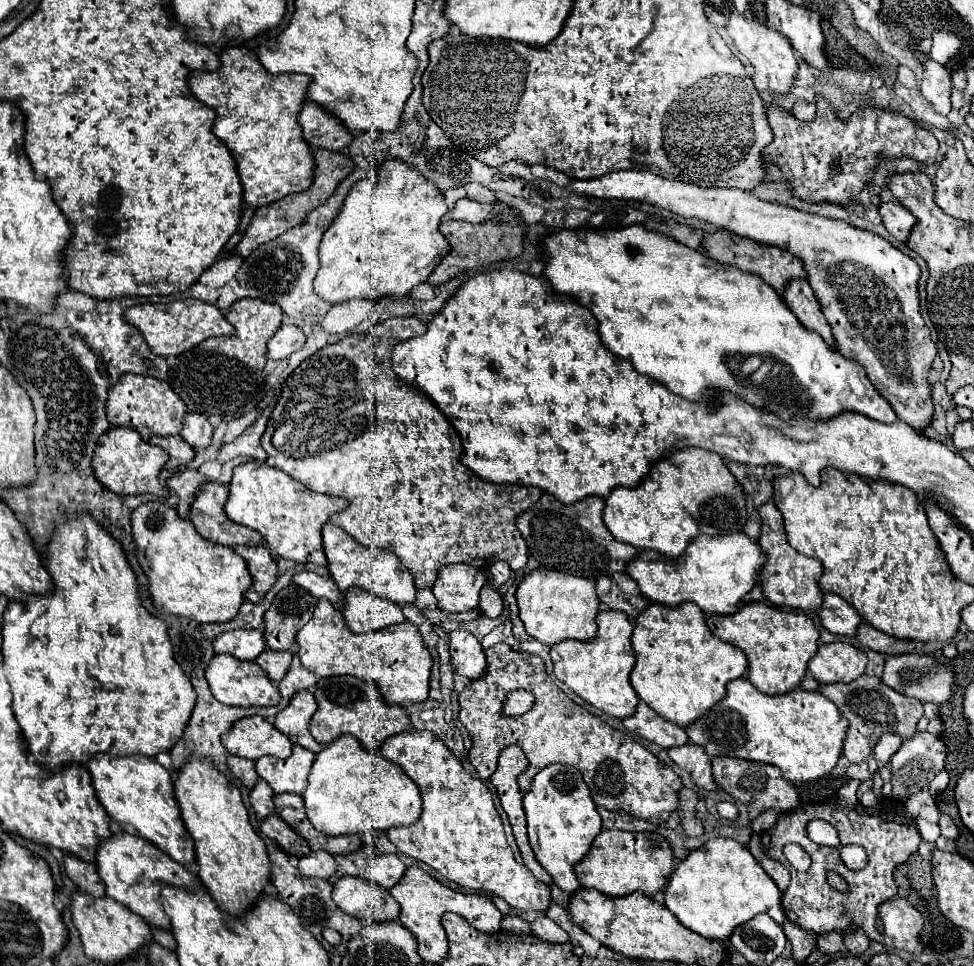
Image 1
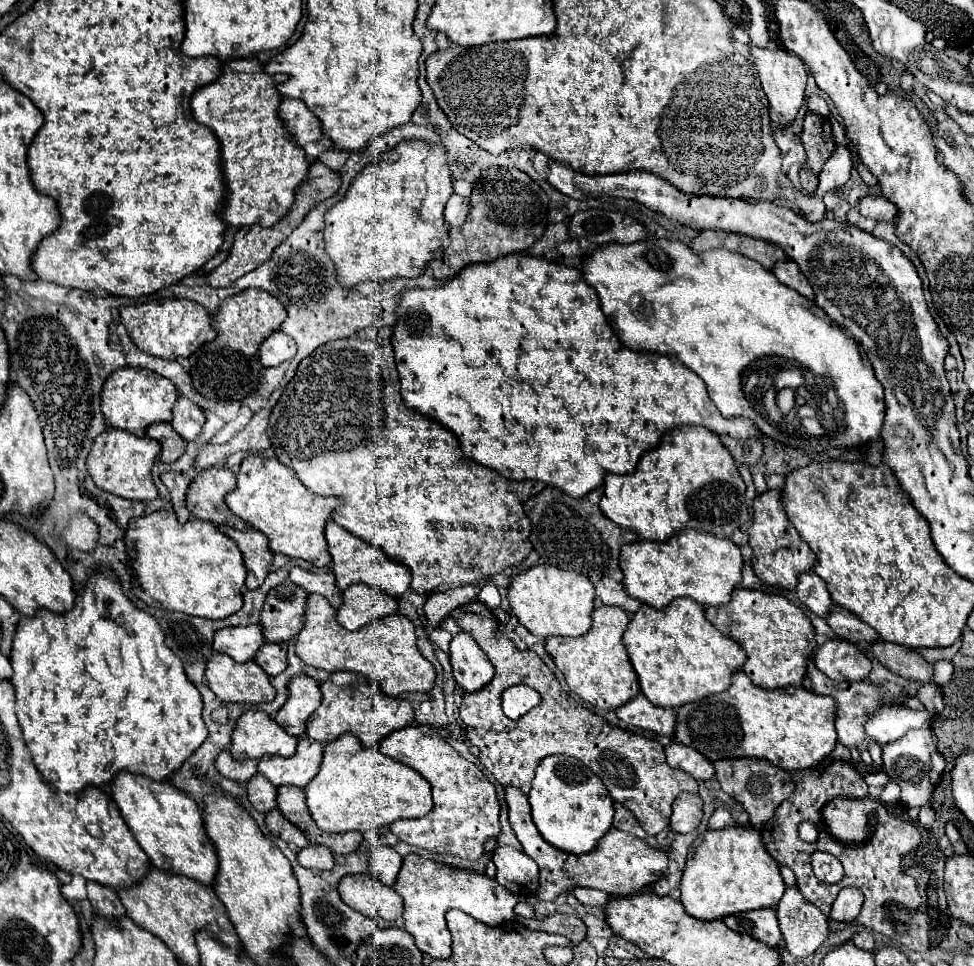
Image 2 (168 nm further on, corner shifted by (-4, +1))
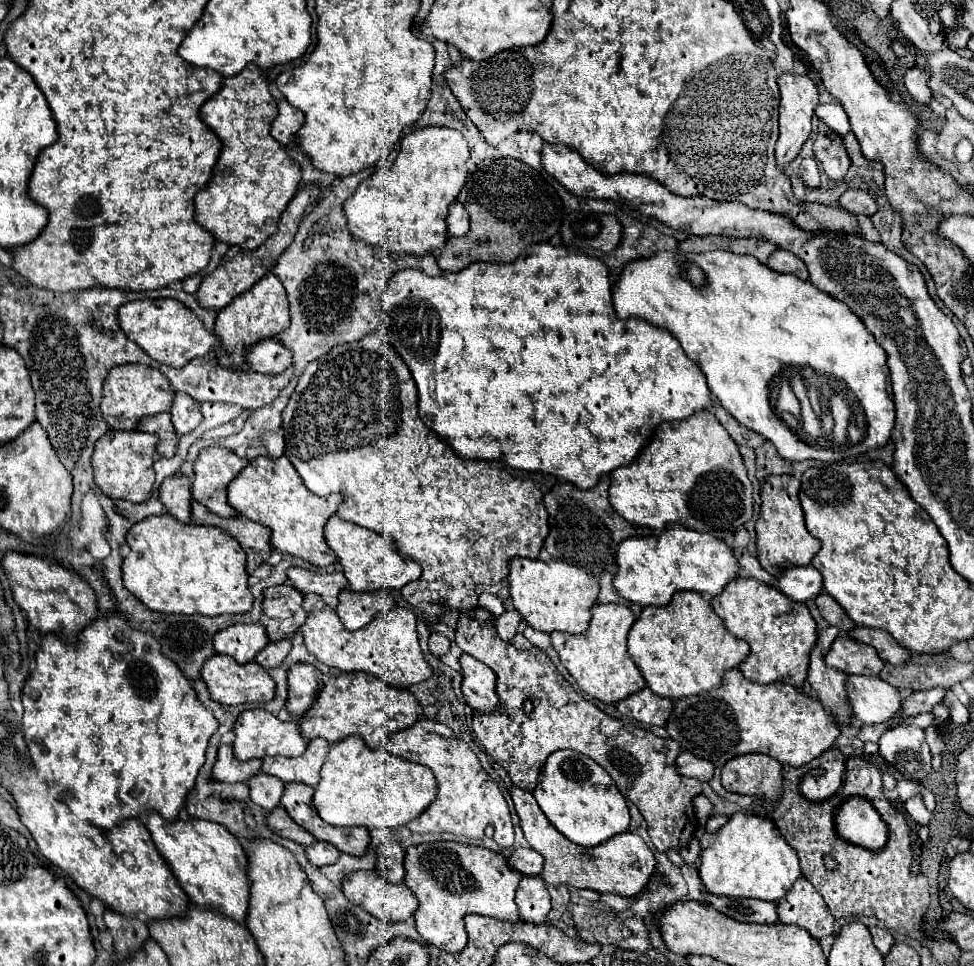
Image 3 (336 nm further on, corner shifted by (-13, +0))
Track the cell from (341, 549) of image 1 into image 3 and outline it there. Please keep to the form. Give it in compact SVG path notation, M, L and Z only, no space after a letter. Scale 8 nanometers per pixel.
M338 515L330 517L326 523L326 543L332 547L336 557L344 567L348 579L348 589L354 591L378 591L378 589L402 589L410 581L416 581L422 575L422 569L412 559L406 559L398 553L394 543L370 529L342 521Z

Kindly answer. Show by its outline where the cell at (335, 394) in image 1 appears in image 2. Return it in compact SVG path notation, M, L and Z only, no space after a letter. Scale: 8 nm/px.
M369 326L365 330L361 330L355 338L345 338L345 340L333 340L327 342L323 346L323 352L327 356L321 356L321 346L309 354L309 358L301 360L293 380L287 384L287 388L283 390L279 402L275 404L275 408L271 410L269 416L269 440L273 444L275 456L289 468L295 470L297 478L303 482L303 486L307 486L307 490L321 494L321 496L335 496L341 498L341 506L336 508L333 513L333 520L343 526L345 530L349 530L351 534L375 544L377 548L381 548L389 558L405 564L407 568L413 570L413 580L411 580L411 590L415 594L431 594L435 588L439 588L441 584L471 584L471 582L483 582L495 574L499 574L501 570L509 568L509 566L517 566L523 558L527 558L527 554L531 552L531 542L529 542L529 534L531 534L531 520L527 518L525 510L523 510L523 502L535 494L539 494L545 484L537 482L537 480L525 480L525 482L517 482L517 480L509 480L503 478L499 472L491 472L487 466L477 464L477 462L469 462L461 448L457 438L441 428L439 424L435 424L433 420L425 418L423 414L407 408L401 400L399 394L399 380L397 380L397 372L393 372L393 348L391 348L391 328L375 328Z

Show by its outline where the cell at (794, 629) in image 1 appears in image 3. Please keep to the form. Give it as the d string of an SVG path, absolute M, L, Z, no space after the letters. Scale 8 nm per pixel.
M744 577L734 579L710 603L726 629L750 645L750 655L740 665L746 679L758 683L788 683L798 689L804 685L808 677L808 655L818 641L816 623L804 603L792 601L776 587Z

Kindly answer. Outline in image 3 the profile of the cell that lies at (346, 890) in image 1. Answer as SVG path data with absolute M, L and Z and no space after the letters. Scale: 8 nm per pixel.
M356 871L342 879L342 891L354 905L360 905L382 921L406 921L414 915L418 901L404 883L390 883L376 871Z

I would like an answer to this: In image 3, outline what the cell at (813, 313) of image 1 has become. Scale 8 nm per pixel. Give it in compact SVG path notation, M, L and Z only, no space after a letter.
M776 251L770 255L768 263L766 263L770 269L778 271L778 273L794 273L796 277L800 277L802 281L808 281L808 269L806 265L792 253L788 251Z

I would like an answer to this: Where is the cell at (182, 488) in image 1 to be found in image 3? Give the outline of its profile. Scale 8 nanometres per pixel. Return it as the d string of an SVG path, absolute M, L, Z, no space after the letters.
M184 475L182 477L168 477L160 485L160 501L164 503L168 513L174 515L182 523L192 521L190 499L192 499L190 479L184 477Z

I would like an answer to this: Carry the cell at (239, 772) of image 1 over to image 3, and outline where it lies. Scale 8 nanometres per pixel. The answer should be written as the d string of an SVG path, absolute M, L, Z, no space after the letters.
M220 745L218 747L218 759L214 763L214 777L218 781L228 781L228 783L248 781L250 777L260 773L260 767L262 767L262 759L238 761L234 757L230 745Z

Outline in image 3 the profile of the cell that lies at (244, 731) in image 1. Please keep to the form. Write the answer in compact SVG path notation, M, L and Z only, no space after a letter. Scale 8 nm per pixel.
M250 709L242 711L236 725L234 725L236 741L234 741L234 755L240 761L248 761L254 757L264 759L266 755L282 755L282 757L298 757L306 751L308 741L302 737L298 723L294 721L280 721L268 711L262 709Z

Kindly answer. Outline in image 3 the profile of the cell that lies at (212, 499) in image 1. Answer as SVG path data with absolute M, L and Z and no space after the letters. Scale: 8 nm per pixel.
M224 447L204 449L194 463L192 497L220 517L238 517L236 509L228 503L228 483L246 467L246 459Z

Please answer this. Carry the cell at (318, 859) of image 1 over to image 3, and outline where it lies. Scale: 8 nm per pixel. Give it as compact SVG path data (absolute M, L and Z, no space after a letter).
M318 841L314 845L310 845L306 849L306 857L312 865L316 867L324 867L324 865L332 865L338 861L340 857L340 851L332 845L332 843L326 843L326 841Z

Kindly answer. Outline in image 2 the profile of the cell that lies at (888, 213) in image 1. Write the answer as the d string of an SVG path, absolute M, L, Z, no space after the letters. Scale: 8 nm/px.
M865 196L859 200L859 210L863 216L873 218L873 220L881 220L881 222L895 222L897 216L897 208L885 200L885 196Z

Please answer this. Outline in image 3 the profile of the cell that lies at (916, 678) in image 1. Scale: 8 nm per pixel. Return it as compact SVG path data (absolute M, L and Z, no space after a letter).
M856 627L854 631L850 631L850 637L872 645L878 651L878 657L886 663L892 665L900 665L900 663L908 663L910 661L910 651L904 649L902 645L898 645L888 631L882 629L870 629L870 627Z

